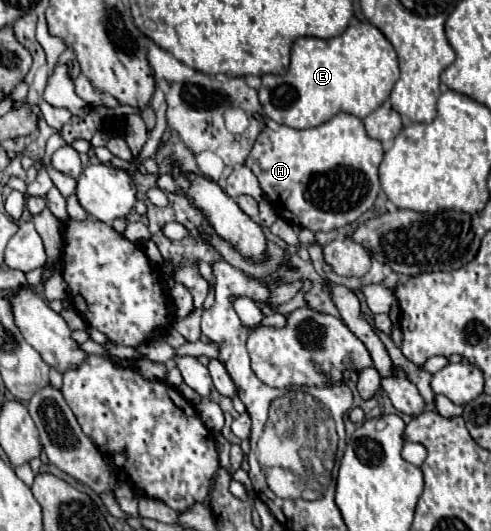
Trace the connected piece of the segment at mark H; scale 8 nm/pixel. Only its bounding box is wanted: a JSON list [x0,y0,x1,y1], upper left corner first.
[245,112,385,232]

